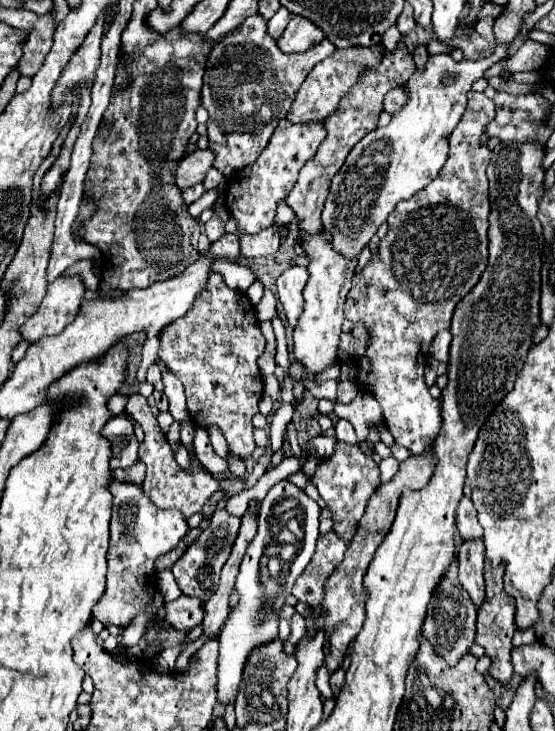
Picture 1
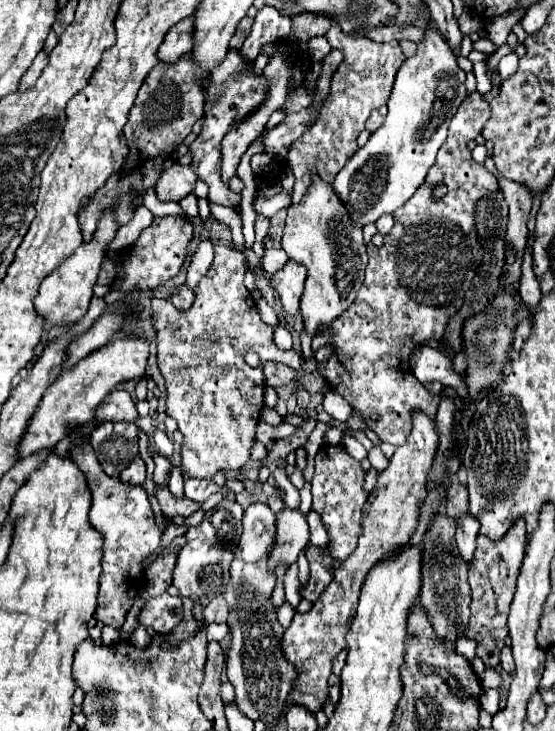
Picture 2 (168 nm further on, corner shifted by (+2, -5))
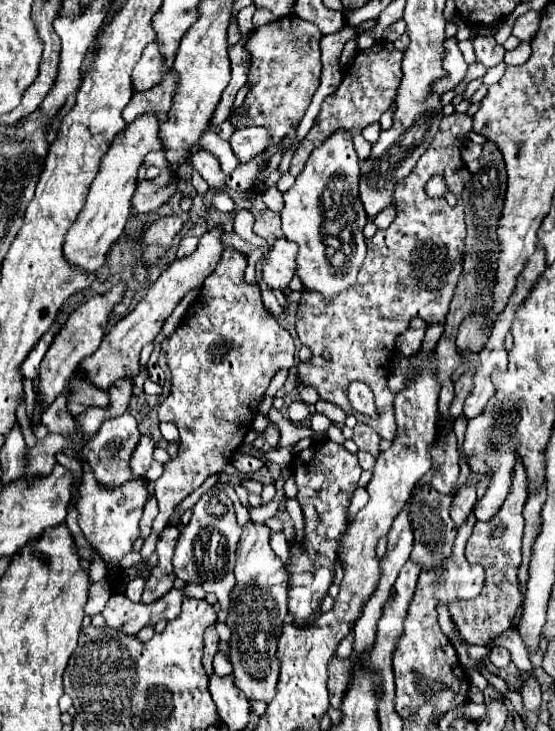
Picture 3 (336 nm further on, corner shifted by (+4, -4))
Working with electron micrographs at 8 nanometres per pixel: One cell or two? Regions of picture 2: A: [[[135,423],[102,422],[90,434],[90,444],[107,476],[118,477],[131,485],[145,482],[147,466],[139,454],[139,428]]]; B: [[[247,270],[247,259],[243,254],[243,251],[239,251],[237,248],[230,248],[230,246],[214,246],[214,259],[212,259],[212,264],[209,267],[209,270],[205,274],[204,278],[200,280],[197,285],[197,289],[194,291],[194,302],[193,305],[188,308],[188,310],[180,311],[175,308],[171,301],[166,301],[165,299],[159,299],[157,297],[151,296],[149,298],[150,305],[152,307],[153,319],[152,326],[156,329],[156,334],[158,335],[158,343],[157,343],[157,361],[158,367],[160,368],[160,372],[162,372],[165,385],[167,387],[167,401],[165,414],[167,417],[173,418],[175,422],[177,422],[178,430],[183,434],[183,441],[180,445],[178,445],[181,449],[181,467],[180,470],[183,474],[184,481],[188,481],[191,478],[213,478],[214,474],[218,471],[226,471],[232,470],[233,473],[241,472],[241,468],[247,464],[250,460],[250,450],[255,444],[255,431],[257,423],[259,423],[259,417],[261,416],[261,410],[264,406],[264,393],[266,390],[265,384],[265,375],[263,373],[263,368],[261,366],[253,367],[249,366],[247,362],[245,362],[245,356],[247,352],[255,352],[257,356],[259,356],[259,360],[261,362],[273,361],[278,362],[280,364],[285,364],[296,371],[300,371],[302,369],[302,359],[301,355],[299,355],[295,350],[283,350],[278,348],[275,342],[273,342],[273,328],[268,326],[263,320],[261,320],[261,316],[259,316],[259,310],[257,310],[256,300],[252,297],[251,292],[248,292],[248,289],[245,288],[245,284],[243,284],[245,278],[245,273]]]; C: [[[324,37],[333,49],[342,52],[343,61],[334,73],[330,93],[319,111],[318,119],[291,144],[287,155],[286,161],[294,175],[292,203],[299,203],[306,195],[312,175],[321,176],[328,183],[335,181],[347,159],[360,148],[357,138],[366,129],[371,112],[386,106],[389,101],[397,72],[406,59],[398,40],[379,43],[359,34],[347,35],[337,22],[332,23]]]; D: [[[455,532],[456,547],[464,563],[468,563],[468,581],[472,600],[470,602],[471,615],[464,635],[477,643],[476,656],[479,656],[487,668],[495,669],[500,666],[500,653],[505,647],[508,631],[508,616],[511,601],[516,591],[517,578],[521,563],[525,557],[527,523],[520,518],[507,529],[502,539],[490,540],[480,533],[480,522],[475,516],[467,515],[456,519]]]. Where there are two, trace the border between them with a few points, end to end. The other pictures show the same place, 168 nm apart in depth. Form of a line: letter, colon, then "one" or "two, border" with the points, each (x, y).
A: two, border (138, 453), (127, 465), (118, 476)
B: one
C: one
D: two, border (480, 533), (476, 537), (470, 563)

